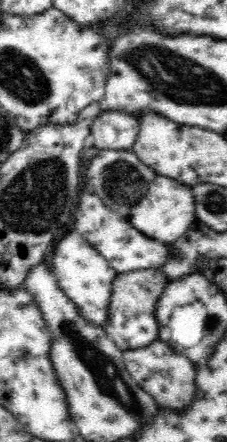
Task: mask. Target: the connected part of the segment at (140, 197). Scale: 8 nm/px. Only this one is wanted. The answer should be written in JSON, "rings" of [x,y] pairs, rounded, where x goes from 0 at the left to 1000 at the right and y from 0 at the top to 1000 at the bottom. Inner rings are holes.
{"rings":[[[436,339],[392,367],[379,398],[383,430],[427,439],[476,471],[661,541],[753,554],[863,500],[846,428],[749,400],[696,396],[626,369],[586,339]]]}

